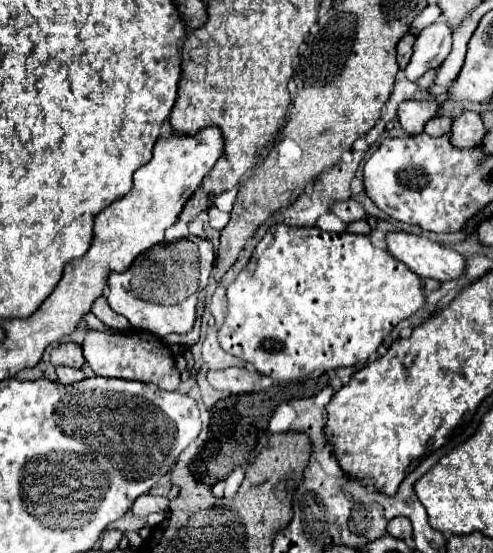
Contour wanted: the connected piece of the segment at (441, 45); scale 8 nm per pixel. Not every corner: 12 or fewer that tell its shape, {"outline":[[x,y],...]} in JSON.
{"outline":[[446,23],[418,33],[414,55],[404,69],[418,81],[444,63],[452,47]]}

